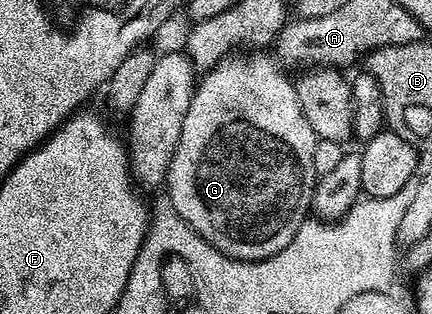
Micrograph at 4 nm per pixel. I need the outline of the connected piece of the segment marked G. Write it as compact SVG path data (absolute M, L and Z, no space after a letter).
M251 50L246 54L232 54L226 56L221 63L213 68L206 69L202 73L201 79L196 83L195 93L189 102L189 111L185 114L185 122L181 126L181 138L177 142L177 150L173 150L173 158L167 167L167 179L165 181L166 199L181 214L181 218L194 232L201 234L205 242L209 242L217 250L221 250L227 256L232 256L234 260L264 260L289 246L293 242L293 234L303 225L303 221L308 219L312 211L312 200L314 198L314 188L317 181L313 170L313 146L316 142L316 134L313 126L305 122L305 114L297 102L295 85L281 69L275 65L274 55L266 56L268 53L263 50Z

